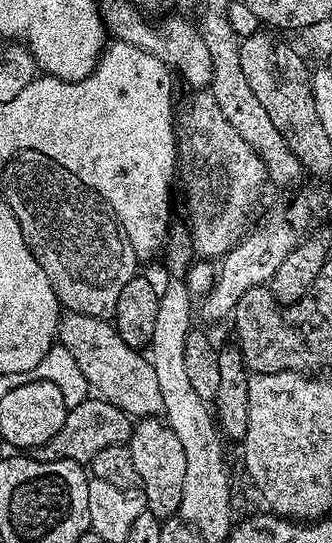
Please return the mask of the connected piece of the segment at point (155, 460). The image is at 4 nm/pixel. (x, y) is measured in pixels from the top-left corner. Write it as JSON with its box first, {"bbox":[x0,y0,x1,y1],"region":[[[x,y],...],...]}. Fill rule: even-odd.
{"bbox":[131,418,185,518],"region":[[[143,418],[131,429],[133,462],[141,474],[141,487],[147,499],[147,511],[160,518],[179,516],[181,489],[185,486],[185,450],[177,434],[163,418]]]}

